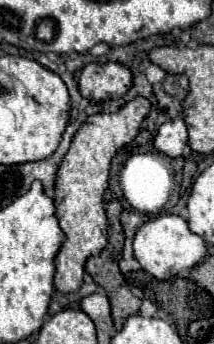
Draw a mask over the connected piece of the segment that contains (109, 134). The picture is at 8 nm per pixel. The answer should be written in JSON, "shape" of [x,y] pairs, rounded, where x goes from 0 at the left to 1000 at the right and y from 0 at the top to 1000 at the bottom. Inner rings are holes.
{"shape":[[[631,282],[556,328],[425,334],[360,381],[360,398],[341,398],[257,532],[266,631],[285,666],[304,672],[304,706],[285,712],[285,730],[257,753],[257,840],[276,840],[285,852],[369,846],[407,747],[453,741],[500,712],[500,619],[481,602],[481,561],[509,544],[519,462],[575,422],[603,422],[640,398],[696,317],[696,288]]]}

